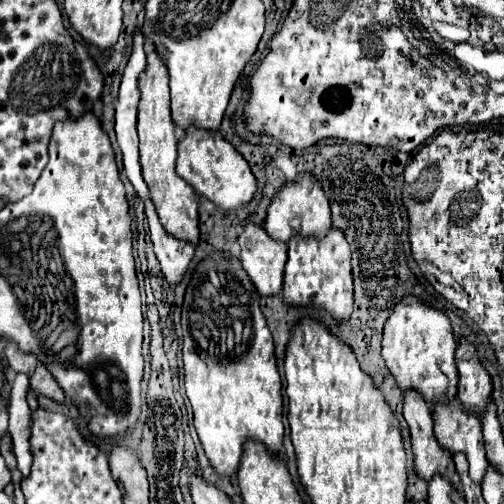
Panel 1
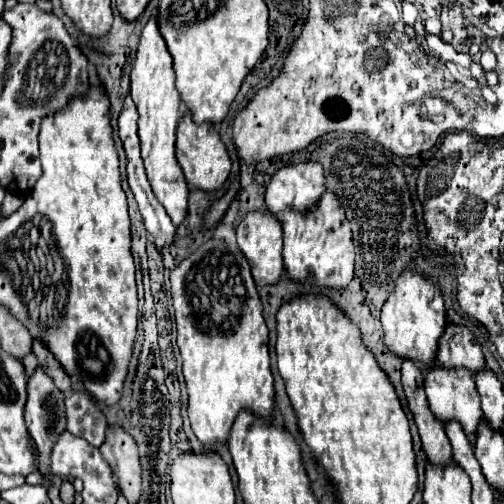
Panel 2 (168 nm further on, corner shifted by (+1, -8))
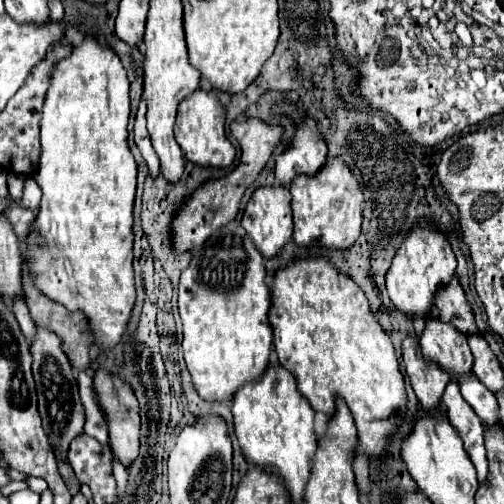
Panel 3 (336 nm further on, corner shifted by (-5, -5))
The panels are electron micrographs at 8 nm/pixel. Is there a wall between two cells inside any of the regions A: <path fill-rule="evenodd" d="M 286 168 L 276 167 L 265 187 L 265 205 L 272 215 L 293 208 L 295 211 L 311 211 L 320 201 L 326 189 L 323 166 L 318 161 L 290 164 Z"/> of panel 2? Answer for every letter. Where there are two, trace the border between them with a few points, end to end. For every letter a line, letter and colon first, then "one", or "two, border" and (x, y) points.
A: one

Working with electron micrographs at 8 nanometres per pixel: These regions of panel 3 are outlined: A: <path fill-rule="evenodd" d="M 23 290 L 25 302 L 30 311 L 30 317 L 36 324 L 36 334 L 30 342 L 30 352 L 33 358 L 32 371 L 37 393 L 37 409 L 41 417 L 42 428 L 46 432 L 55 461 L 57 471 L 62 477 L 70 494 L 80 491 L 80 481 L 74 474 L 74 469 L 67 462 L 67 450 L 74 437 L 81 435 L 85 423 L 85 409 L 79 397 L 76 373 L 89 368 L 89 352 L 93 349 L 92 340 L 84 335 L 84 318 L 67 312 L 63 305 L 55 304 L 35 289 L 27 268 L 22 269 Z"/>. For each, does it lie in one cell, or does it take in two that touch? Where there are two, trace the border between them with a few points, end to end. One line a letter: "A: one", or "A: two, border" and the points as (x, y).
A: two, border (36, 326), (48, 328), (61, 341), (62, 351), (67, 356), (70, 366), (76, 372)

